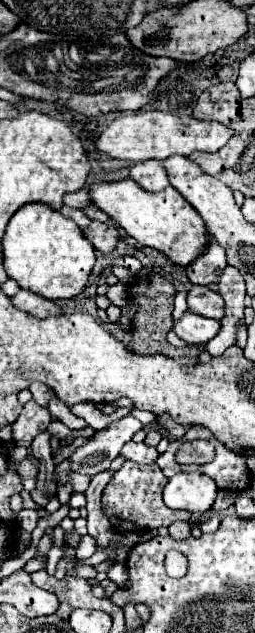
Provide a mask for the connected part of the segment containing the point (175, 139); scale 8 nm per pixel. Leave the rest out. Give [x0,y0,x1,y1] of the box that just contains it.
[97,111,233,163]

